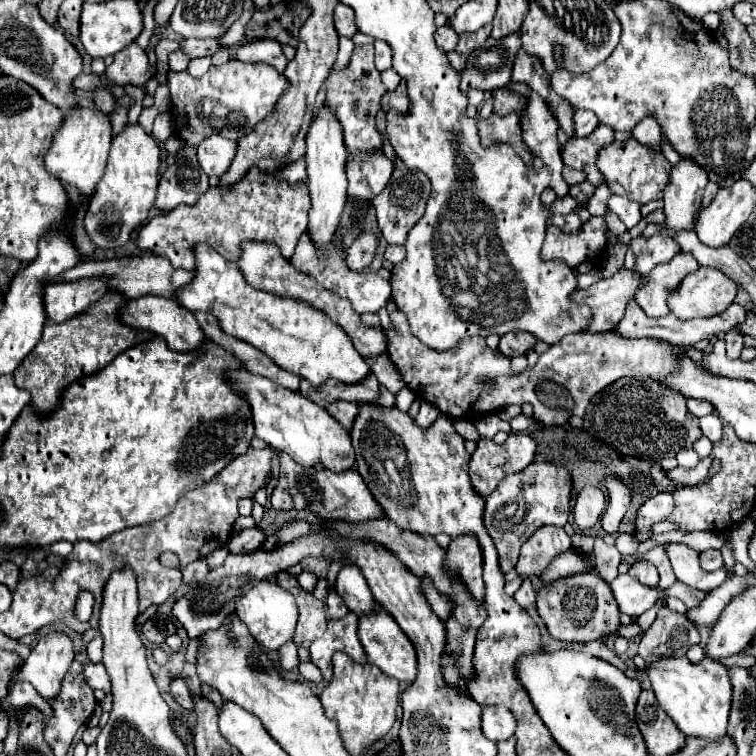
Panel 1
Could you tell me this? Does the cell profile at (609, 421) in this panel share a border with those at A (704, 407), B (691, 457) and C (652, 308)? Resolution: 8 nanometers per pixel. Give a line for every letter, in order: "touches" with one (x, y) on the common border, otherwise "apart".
A: touches (689, 410)
B: touches (682, 448)
C: apart

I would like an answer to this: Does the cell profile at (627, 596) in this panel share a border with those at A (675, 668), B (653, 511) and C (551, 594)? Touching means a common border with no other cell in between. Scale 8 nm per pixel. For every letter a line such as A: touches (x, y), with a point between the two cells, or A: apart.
A: apart
B: apart
C: touches (614, 599)

